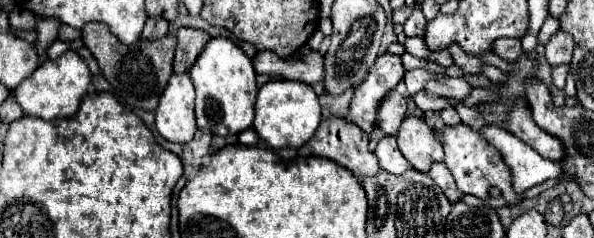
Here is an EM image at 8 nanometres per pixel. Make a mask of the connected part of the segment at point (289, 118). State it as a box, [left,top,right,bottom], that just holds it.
[254,80,322,150]

